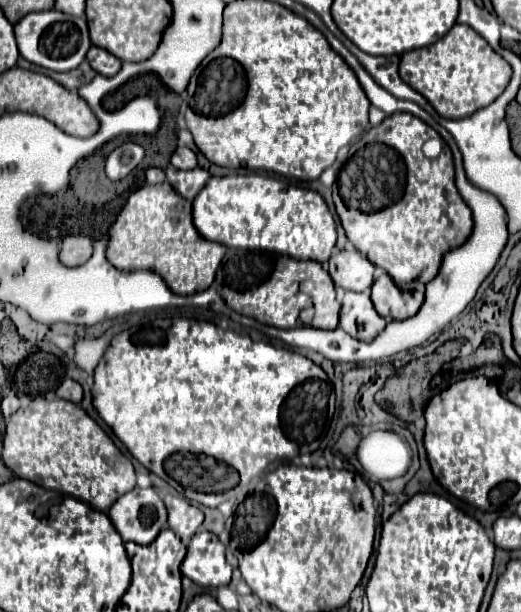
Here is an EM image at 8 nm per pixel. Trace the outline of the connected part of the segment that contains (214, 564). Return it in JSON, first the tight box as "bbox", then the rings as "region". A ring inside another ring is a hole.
{"bbox":[180,532,232,586],"region":[[[198,532],[180,566],[182,574],[198,586],[224,586],[230,582],[232,566],[224,558],[224,546],[212,532]]]}

